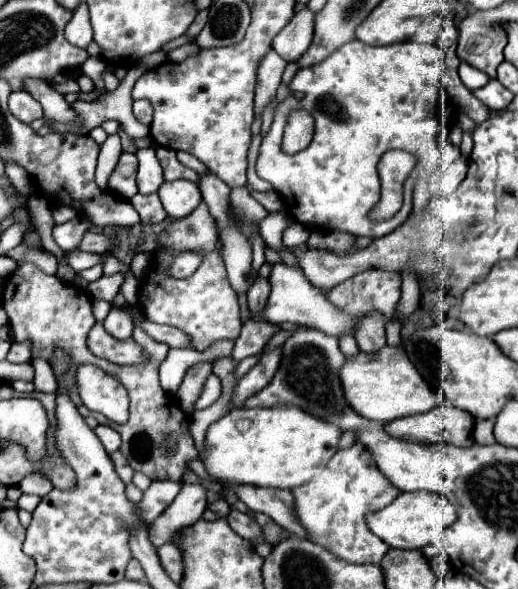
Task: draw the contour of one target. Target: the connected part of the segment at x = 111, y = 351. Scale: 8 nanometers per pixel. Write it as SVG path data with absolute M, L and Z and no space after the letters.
M96 323L92 327L92 333L88 335L88 347L92 349L92 353L96 357L118 363L118 365L140 363L140 359L142 359L142 349L136 345L134 339L118 341L106 333L102 323Z

